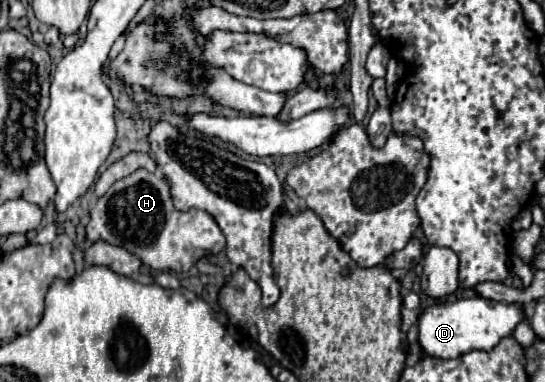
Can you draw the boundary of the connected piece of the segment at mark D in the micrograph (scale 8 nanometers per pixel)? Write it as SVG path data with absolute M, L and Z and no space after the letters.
M482 297L458 299L458 301L444 301L432 307L426 307L418 317L418 331L420 331L420 347L438 359L456 359L470 351L490 351L500 343L500 339L510 337L514 327L524 319L524 313L518 305L512 303L498 303Z

